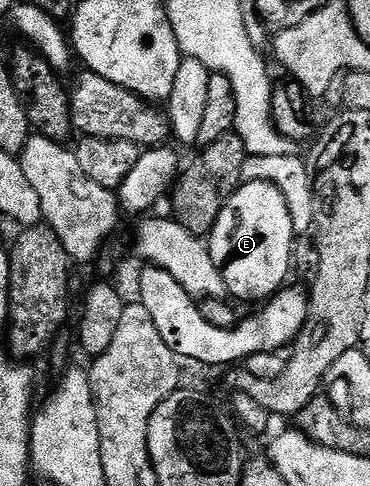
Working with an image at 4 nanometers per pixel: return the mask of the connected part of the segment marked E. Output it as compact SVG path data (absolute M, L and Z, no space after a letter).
M243 182L228 200L224 212L220 212L214 229L208 235L208 245L212 260L226 285L226 293L231 299L261 303L273 298L287 285L286 277L292 274L292 255L296 245L292 216L284 196L267 182Z

